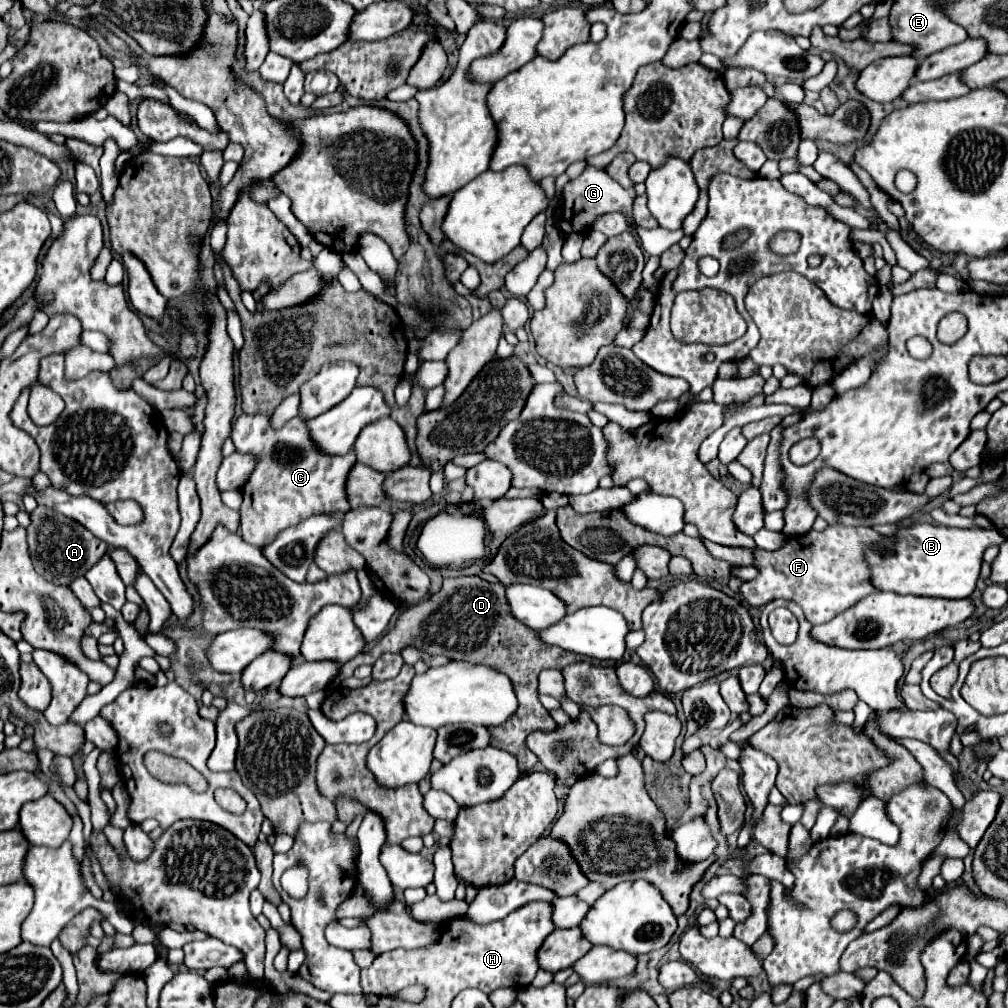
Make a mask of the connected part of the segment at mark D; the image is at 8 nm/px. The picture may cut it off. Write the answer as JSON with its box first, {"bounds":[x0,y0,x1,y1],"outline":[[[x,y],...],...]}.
{"bounds":[334,575,588,771],"outline":[[[474,575],[474,577],[446,579],[438,593],[432,593],[426,601],[414,607],[402,609],[394,629],[388,631],[380,641],[376,641],[372,649],[362,651],[352,661],[342,665],[340,677],[334,683],[342,683],[344,677],[352,677],[354,669],[360,665],[372,665],[382,653],[386,651],[400,653],[400,649],[408,645],[414,645],[416,649],[420,647],[428,655],[442,655],[444,651],[444,655],[454,661],[464,659],[472,663],[486,663],[510,677],[520,707],[504,725],[490,729],[492,733],[490,745],[512,753],[518,759],[520,771],[530,771],[538,763],[538,757],[526,747],[526,737],[538,729],[540,731],[556,729],[556,721],[538,701],[538,693],[536,693],[538,673],[542,669],[562,669],[578,659],[588,659],[588,657],[580,657],[578,653],[568,653],[566,649],[560,649],[556,645],[552,647],[544,645],[544,641],[536,637],[536,631],[528,629],[524,623],[512,617],[502,583],[488,583]]]}

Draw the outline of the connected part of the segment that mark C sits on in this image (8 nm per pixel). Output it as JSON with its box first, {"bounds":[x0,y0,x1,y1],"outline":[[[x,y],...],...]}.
{"bounds":[230,413,356,549],"outline":[[[242,413],[232,425],[230,439],[238,453],[252,453],[260,465],[270,461],[270,477],[266,479],[266,485],[244,485],[242,489],[240,535],[244,541],[262,549],[270,545],[280,531],[298,525],[312,515],[350,509],[344,481],[348,479],[352,465],[356,465],[354,449],[344,457],[320,453],[320,449],[312,445],[312,437],[308,437],[308,427],[302,417],[292,417],[282,429],[272,429],[268,415]]]}

